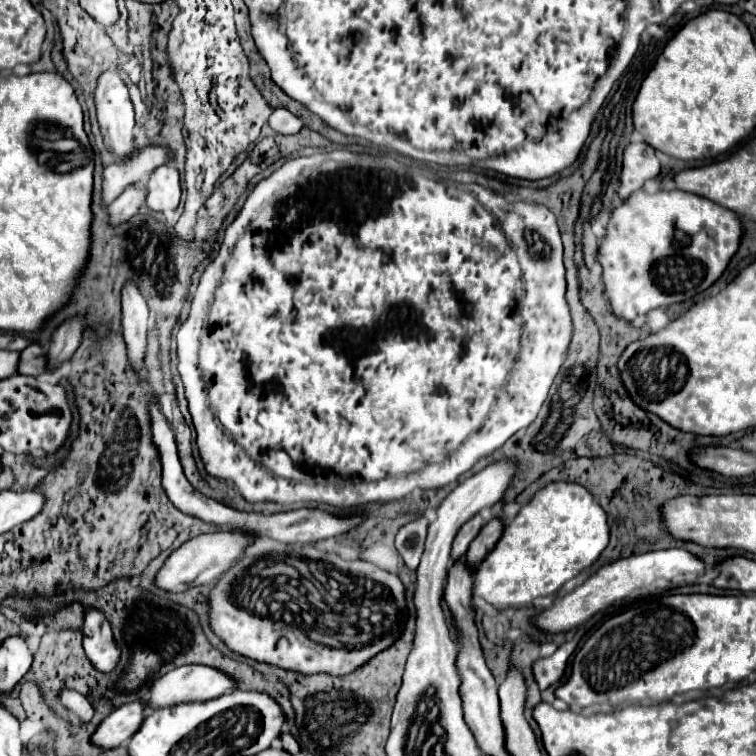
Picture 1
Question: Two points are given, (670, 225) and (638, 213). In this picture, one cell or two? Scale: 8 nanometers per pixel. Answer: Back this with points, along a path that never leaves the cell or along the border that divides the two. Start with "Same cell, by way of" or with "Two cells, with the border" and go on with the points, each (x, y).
Same cell, by way of (654, 219)

